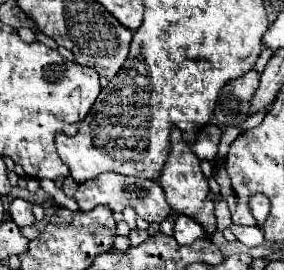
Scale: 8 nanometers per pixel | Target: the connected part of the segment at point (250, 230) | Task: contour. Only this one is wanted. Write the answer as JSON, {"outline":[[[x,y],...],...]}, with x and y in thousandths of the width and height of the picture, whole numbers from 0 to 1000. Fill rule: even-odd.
{"outline":[[[810,833],[810,856],[831,870],[838,893],[852,893],[859,907],[873,915],[894,915],[894,907],[923,907],[930,900],[930,863],[923,863],[923,841],[845,841],[845,833]]]}

